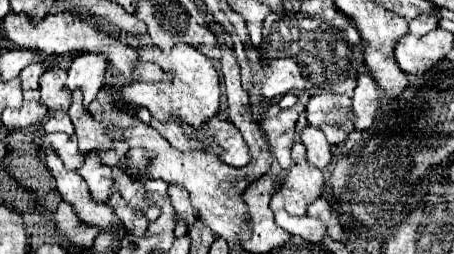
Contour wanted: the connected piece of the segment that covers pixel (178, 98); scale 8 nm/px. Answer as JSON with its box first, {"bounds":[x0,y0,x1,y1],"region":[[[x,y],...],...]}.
{"bounds":[121,44,221,128],"region":[[[177,44],[169,54],[165,54],[157,46],[137,46],[141,60],[145,62],[157,62],[163,70],[175,72],[173,82],[133,82],[131,86],[125,86],[121,90],[121,100],[135,104],[135,106],[145,106],[151,110],[151,114],[157,120],[181,120],[193,128],[201,128],[207,120],[211,120],[219,112],[219,100],[221,100],[221,84],[219,84],[219,74],[213,66],[213,62],[195,50],[193,46],[187,44]]]}

